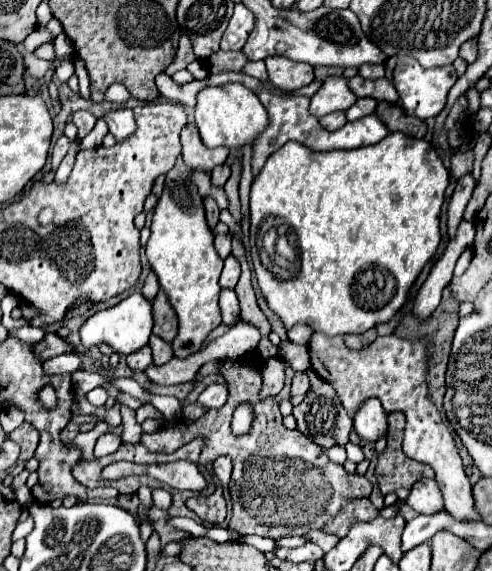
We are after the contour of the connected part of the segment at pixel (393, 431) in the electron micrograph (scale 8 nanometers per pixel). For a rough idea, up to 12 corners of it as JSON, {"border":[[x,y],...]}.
{"border":[[388,414],[388,446],[378,456],[380,492],[406,500],[432,468],[404,456],[404,414]]}

